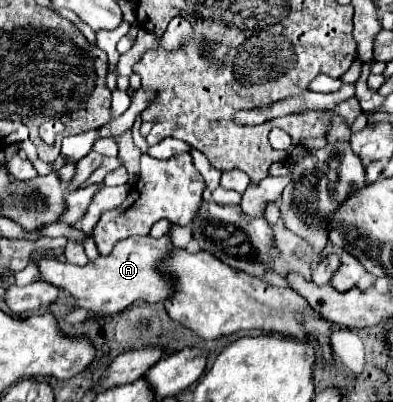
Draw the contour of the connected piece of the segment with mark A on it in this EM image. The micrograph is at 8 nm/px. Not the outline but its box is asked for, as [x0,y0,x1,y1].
[34,235,172,319]

